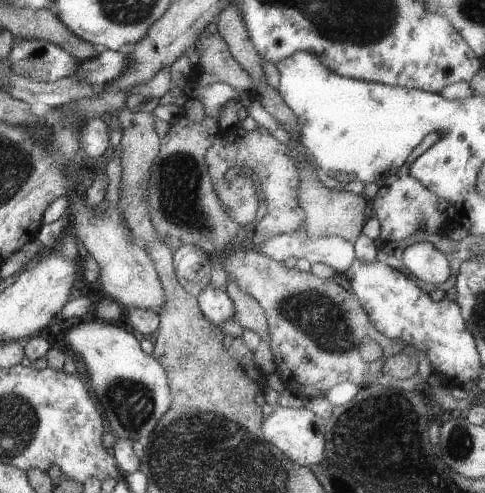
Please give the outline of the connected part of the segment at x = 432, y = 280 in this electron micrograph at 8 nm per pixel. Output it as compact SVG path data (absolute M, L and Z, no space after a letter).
M426 241L422 244L415 243L406 249L402 262L410 277L431 285L445 282L450 274L442 249Z

